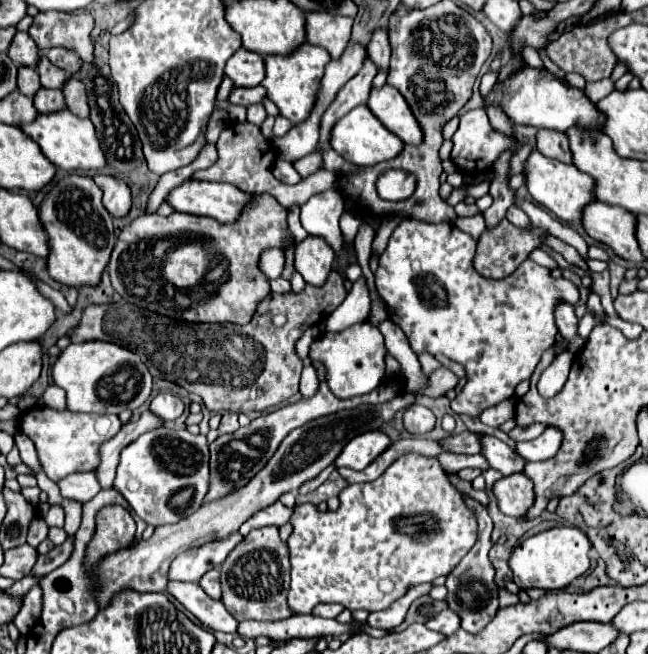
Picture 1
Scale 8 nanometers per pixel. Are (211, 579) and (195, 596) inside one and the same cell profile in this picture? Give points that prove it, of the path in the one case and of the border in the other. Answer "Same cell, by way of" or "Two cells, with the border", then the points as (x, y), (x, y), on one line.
Two cells, with the border (198, 583), (201, 586), (201, 589), (203, 589), (203, 591), (205, 591), (205, 593), (207, 593), (209, 597), (212, 597), (215, 601), (222, 600)

